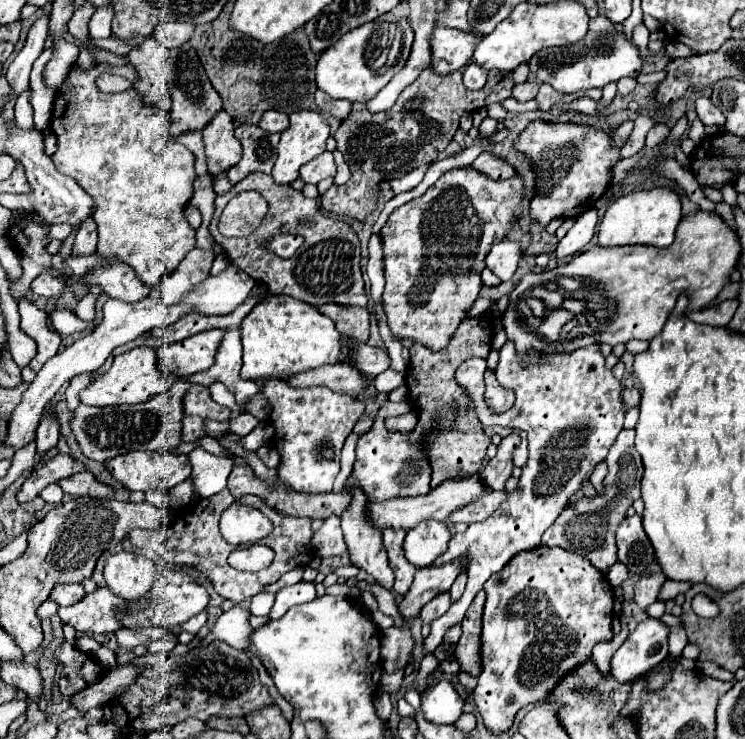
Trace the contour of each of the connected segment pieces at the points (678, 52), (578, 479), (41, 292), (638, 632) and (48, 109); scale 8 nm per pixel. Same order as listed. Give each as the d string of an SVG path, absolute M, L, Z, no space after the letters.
M668 42L665 46L665 50L671 59L686 58L694 54L690 48L678 42Z
M508 340L500 350L498 382L516 392L516 404L502 414L496 414L484 398L484 368L484 358L470 358L458 368L456 380L474 400L482 424L500 424L526 430L528 464L522 470L518 490L508 492L506 504L502 504L502 508L498 508L490 520L482 524L470 524L464 534L454 534L448 550L434 560L432 568L452 560L462 560L468 570L468 580L461 598L440 618L430 622L430 634L422 640L424 652L434 652L442 644L444 632L464 618L464 612L468 610L476 592L482 590L484 582L494 572L498 572L514 554L540 546L544 530L558 518L558 512L562 512L564 504L570 502L570 496L580 490L582 480L590 478L592 468L606 458L624 422L620 380L616 380L612 372L604 368L604 356L600 354L598 346L578 348L564 354L540 352L538 356L532 350L518 354L516 344Z
M40 274L32 282L32 292L38 294L38 296L44 296L44 298L56 296L56 294L60 294L64 290L66 280L68 280L66 276L64 278L56 278L56 276L50 276L50 274Z
M660 618L640 622L612 656L610 672L614 678L628 682L660 664L668 654L668 634L670 628Z
M50 50L42 52L38 56L38 60L32 66L32 76L30 76L30 86L32 86L32 94L30 94L30 104L34 108L34 126L42 132L50 128L50 116L52 116L52 104L54 104L54 92L48 90L42 82L42 68L46 64L46 60L50 58Z

